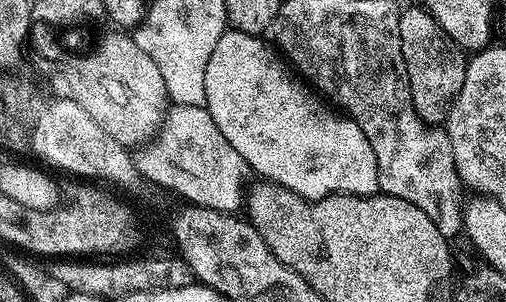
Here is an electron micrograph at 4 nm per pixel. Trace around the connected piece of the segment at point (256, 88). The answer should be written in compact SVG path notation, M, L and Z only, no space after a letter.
M227 30L219 42L215 42L215 50L211 50L205 71L204 107L209 109L223 137L235 150L245 152L245 156L257 156L257 148L261 148L261 152L265 152L269 160L277 160L277 168L289 172L289 176L293 176L293 172L329 172L329 184L337 184L338 193L374 195L377 163L375 150L371 150L371 142L367 142L367 134L363 134L360 126L348 115L332 112L328 108L330 105L316 91L308 92L304 88L306 85L287 67L286 61L261 39L260 35L251 32Z

